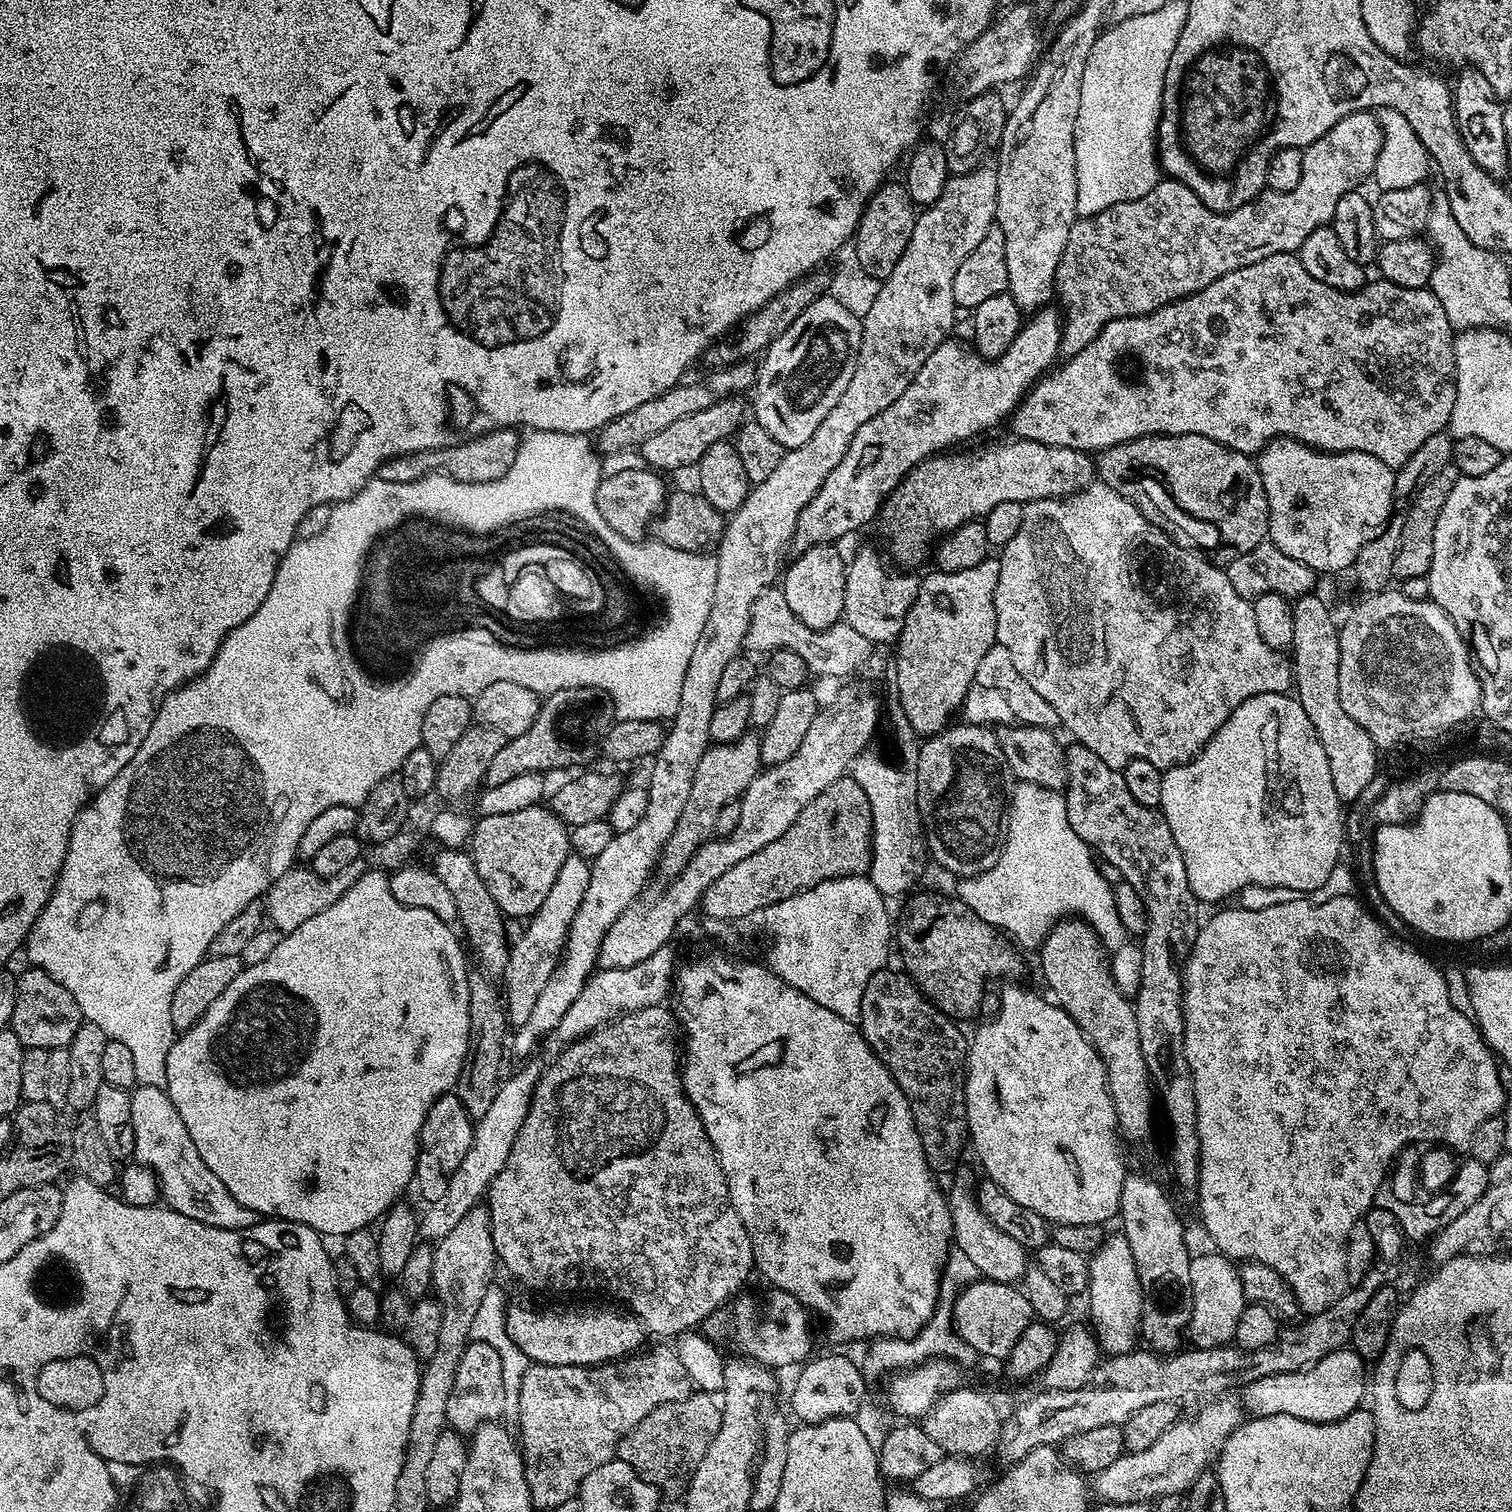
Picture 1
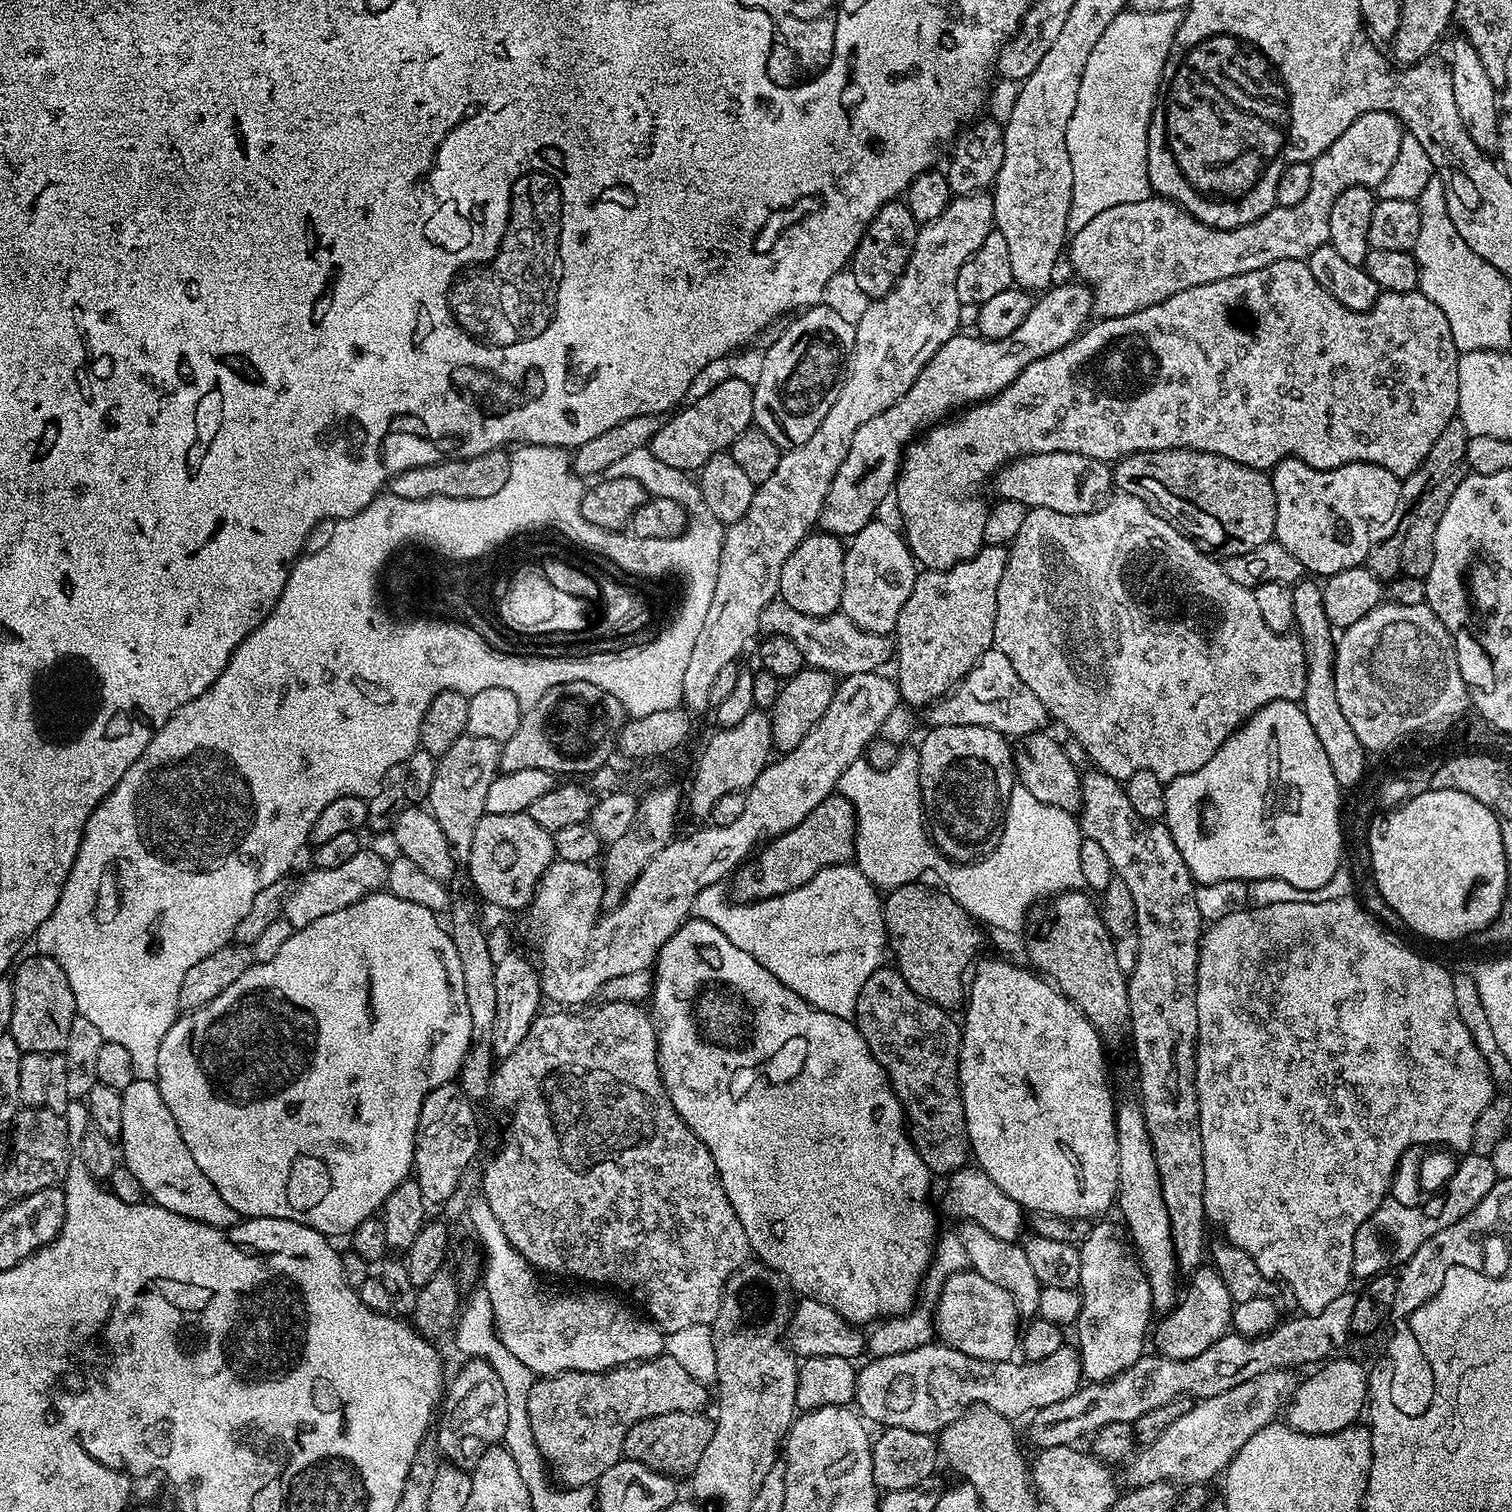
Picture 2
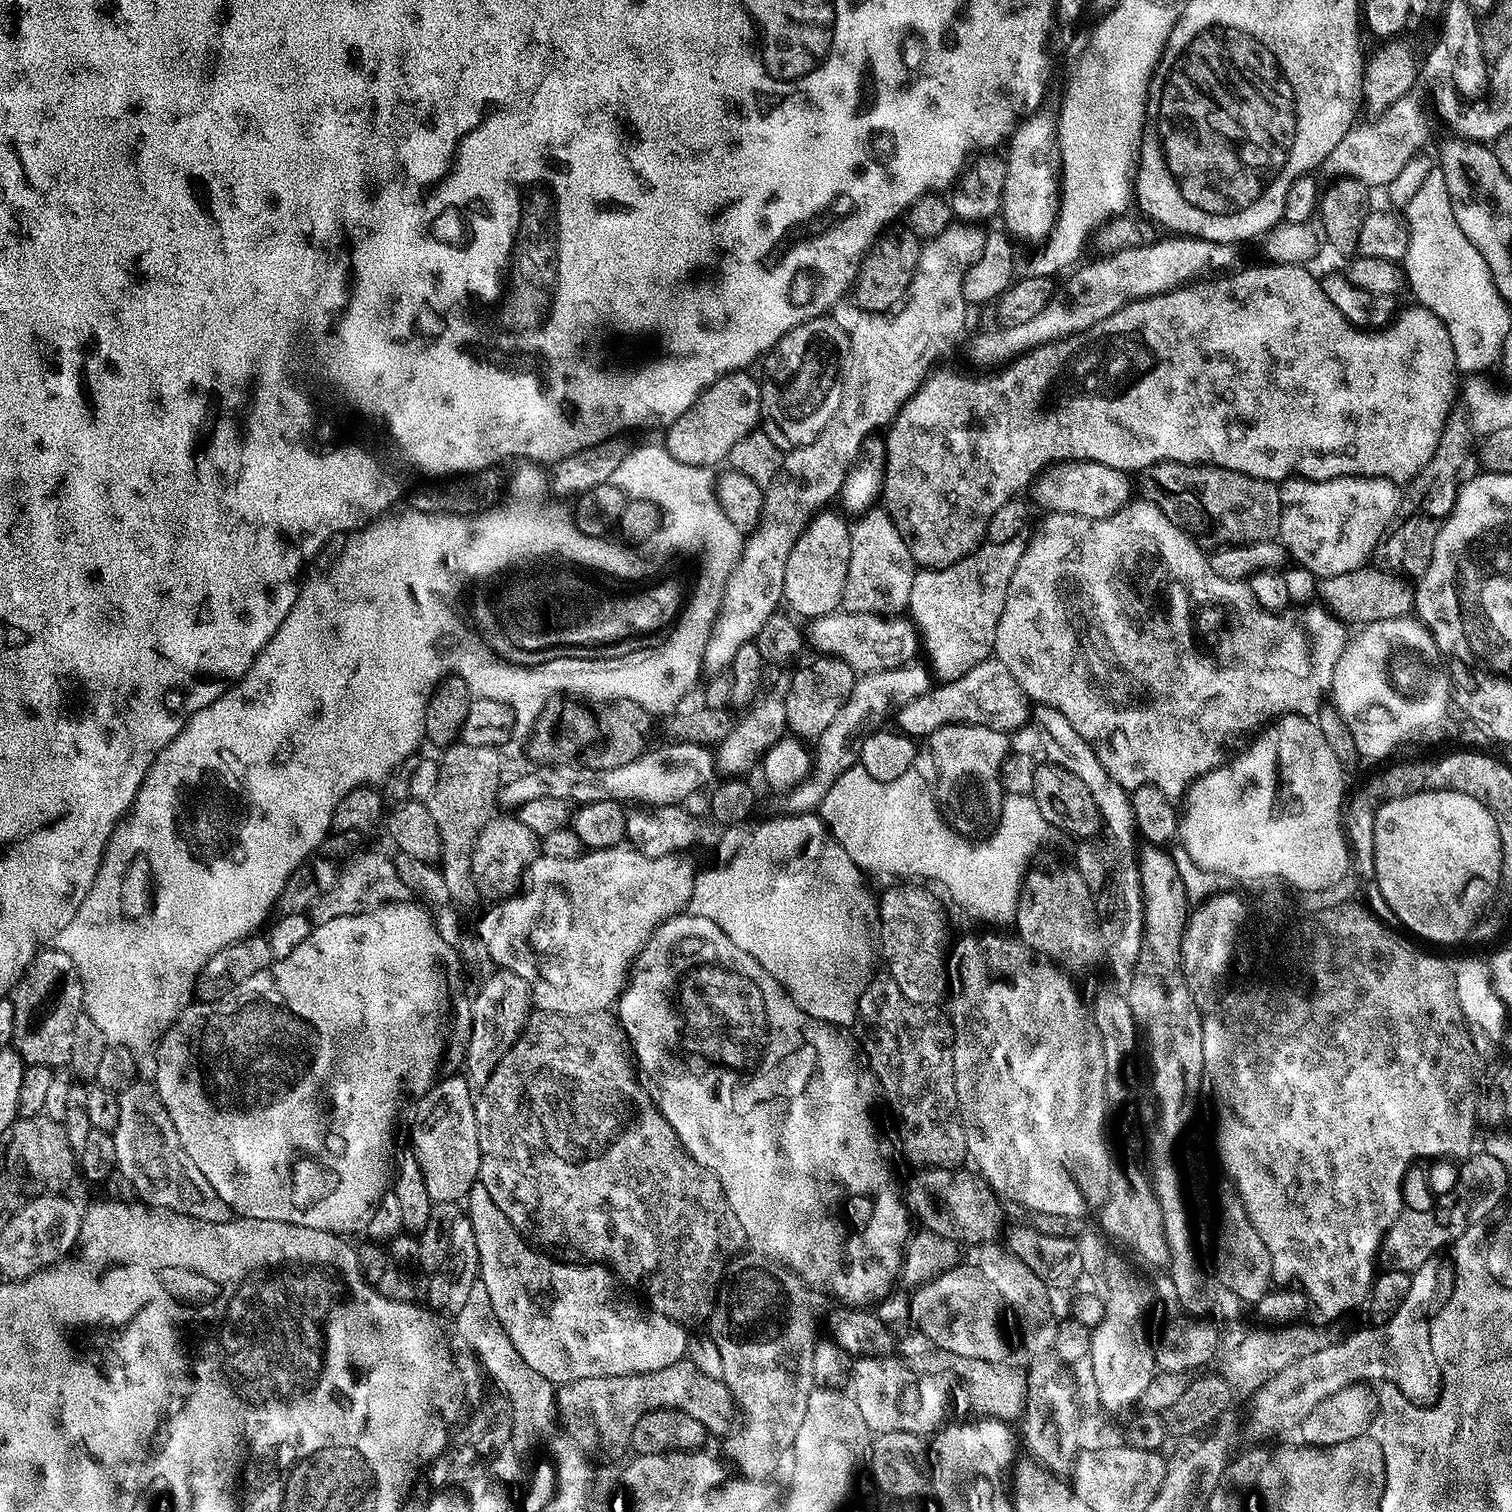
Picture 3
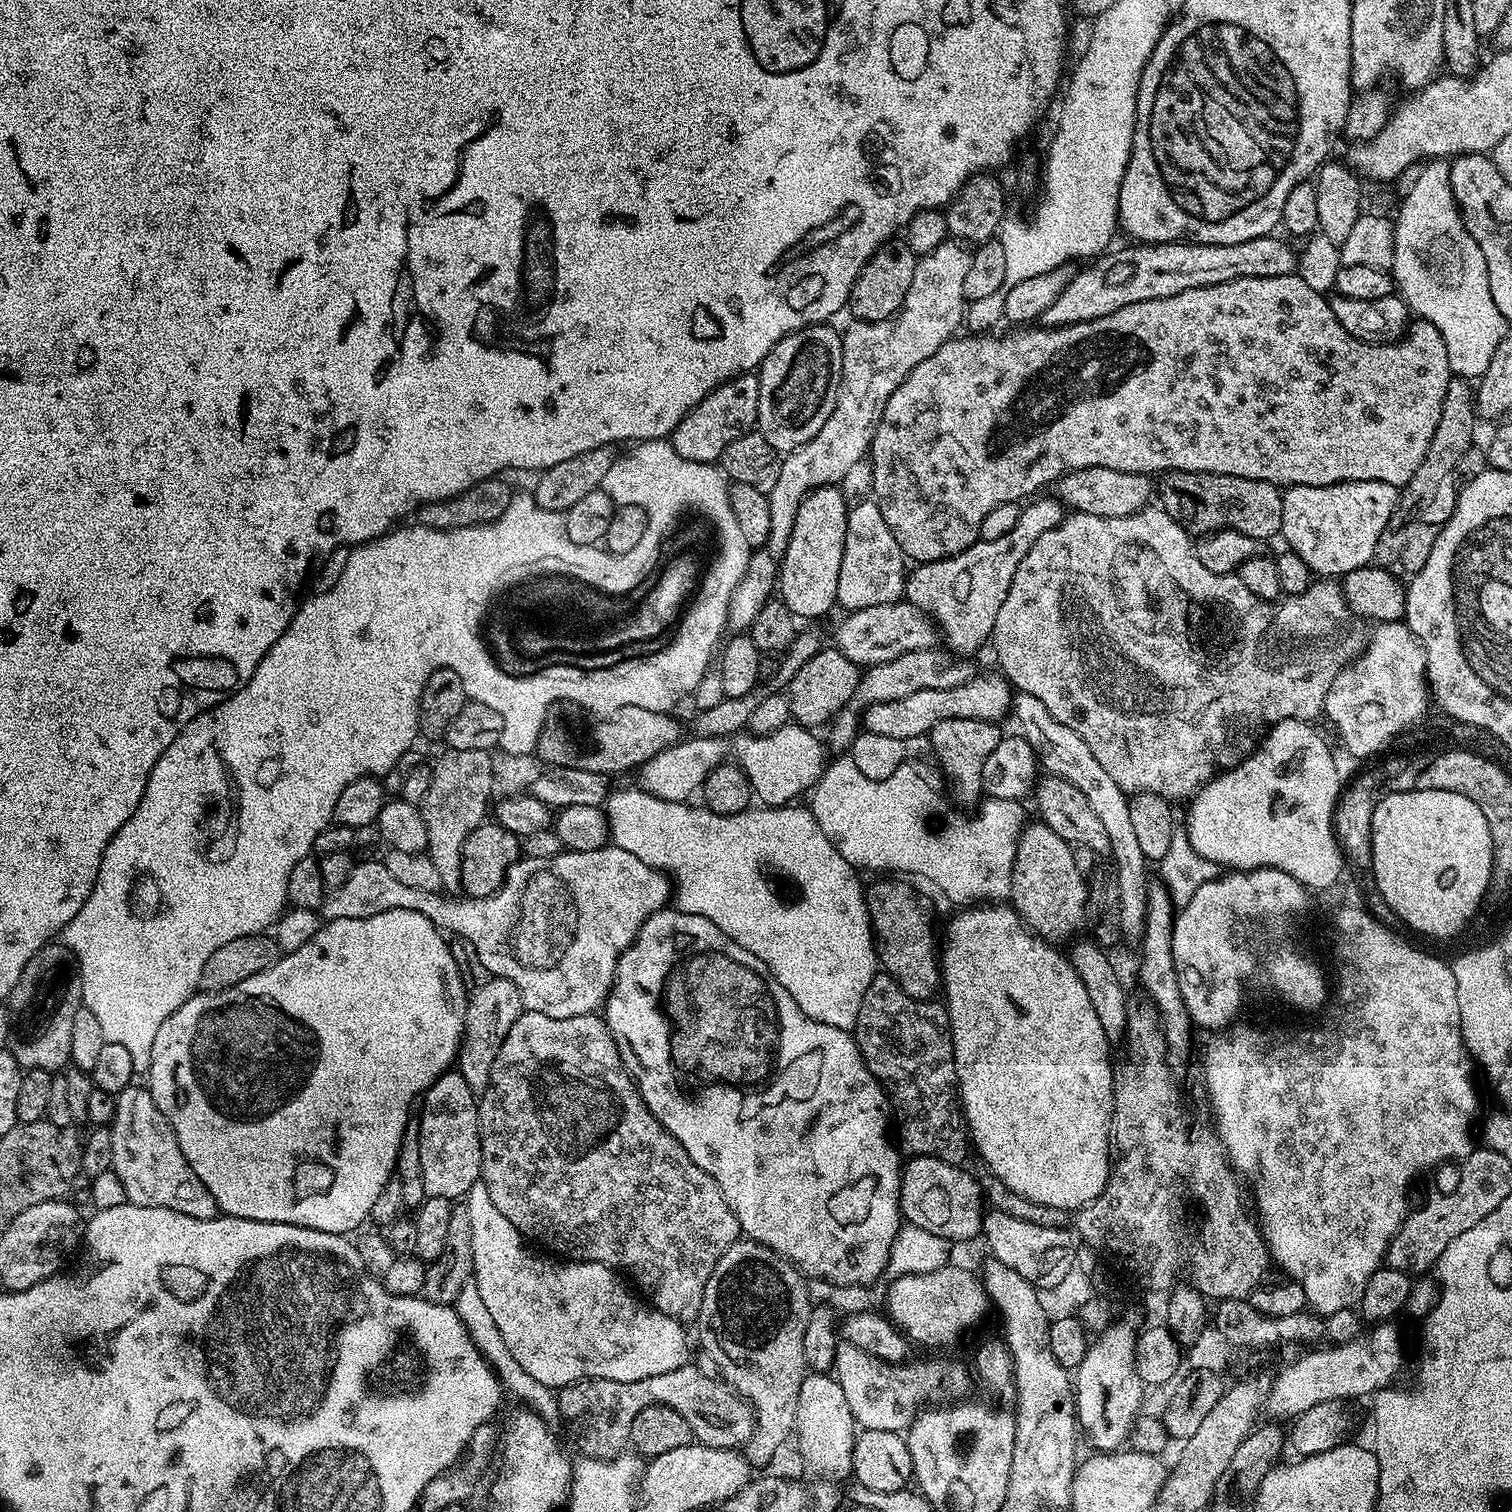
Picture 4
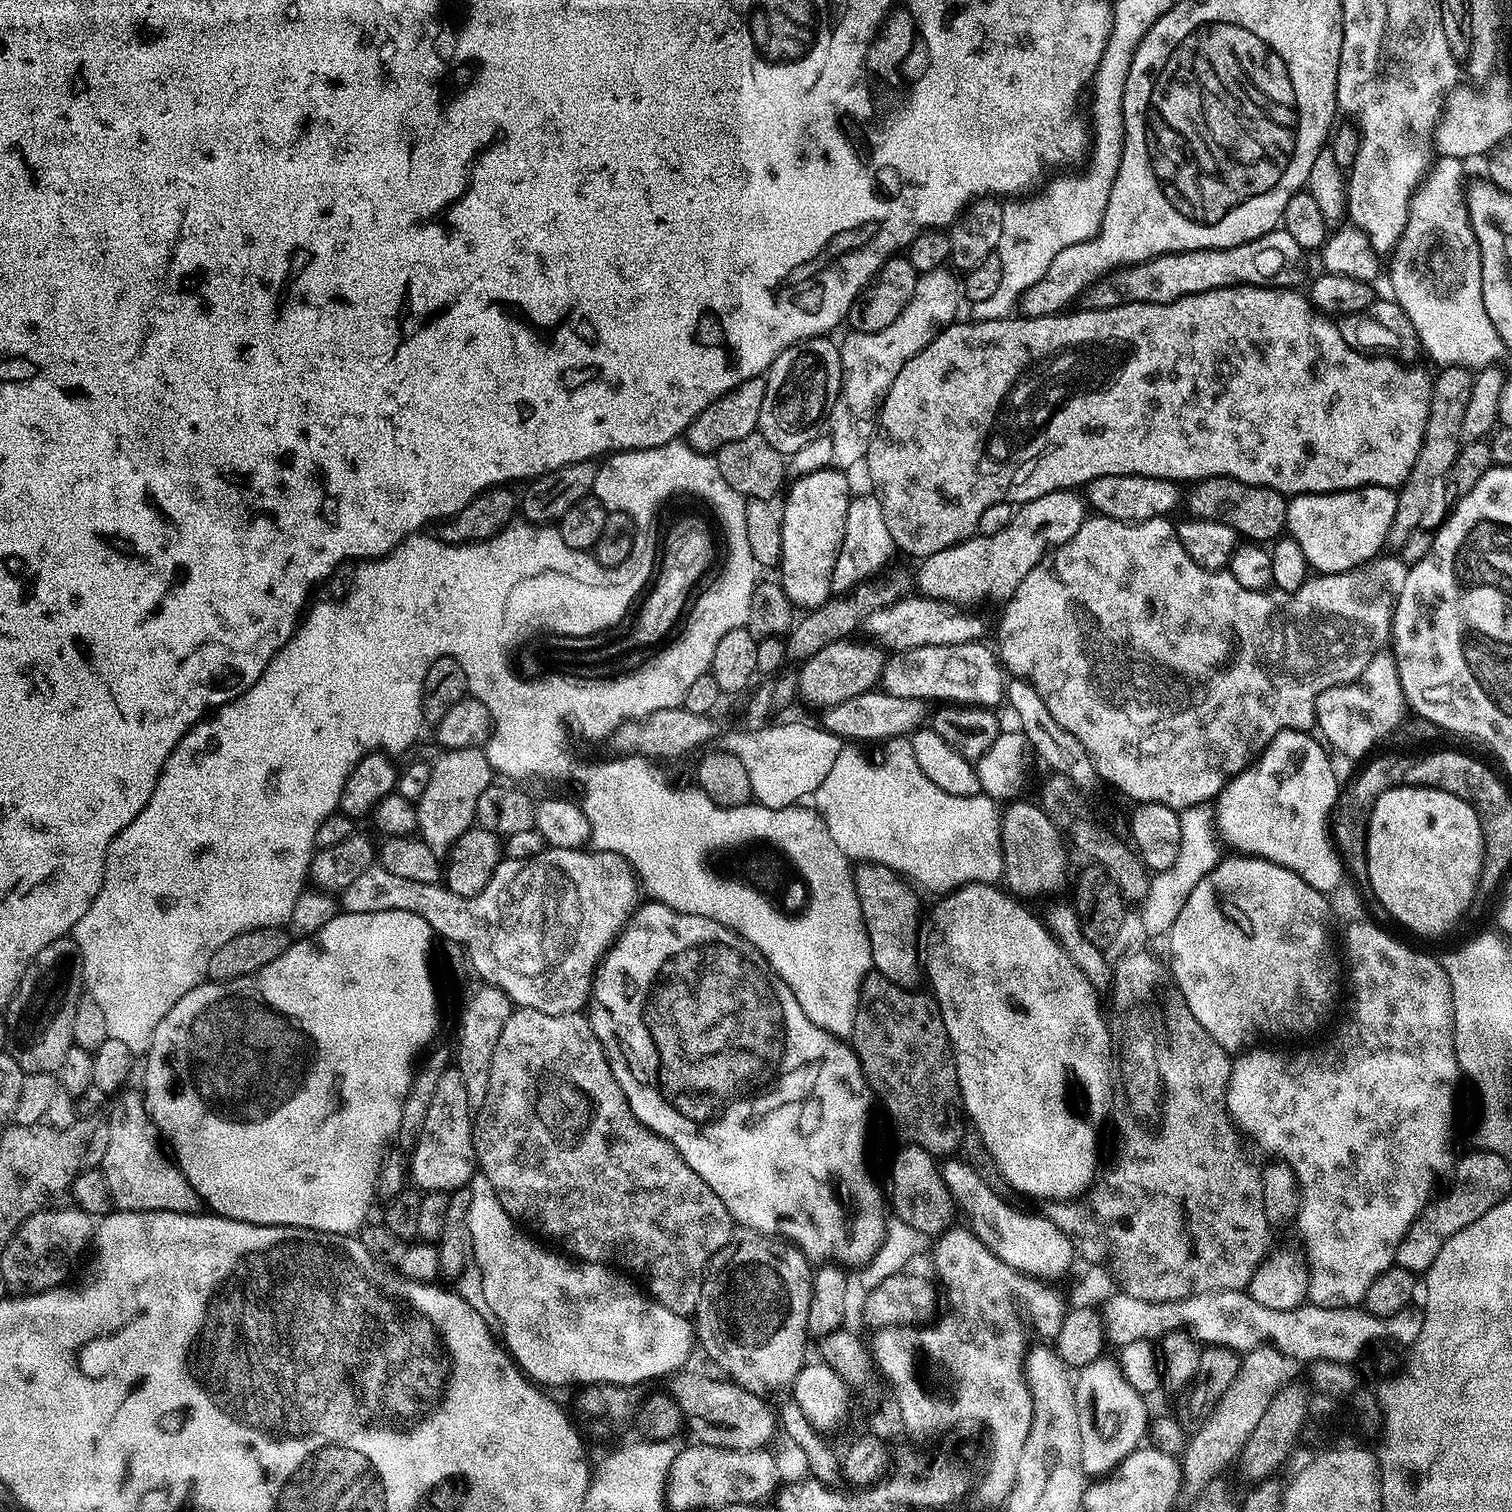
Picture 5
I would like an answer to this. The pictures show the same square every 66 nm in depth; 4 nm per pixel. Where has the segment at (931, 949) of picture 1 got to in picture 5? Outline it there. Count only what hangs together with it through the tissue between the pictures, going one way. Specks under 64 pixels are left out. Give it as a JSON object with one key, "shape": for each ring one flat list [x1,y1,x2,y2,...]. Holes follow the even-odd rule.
{"shape":[[867,862,861,863,855,869,852,881,858,894,858,906,862,910,866,934,870,938,873,969,881,972,887,980,894,982,900,988,915,989,916,979,919,976,921,979,922,976,922,960,918,955,918,936,916,940,916,927,920,924,920,900,916,897,917,889,907,879,902,878,900,873,881,864]]}

